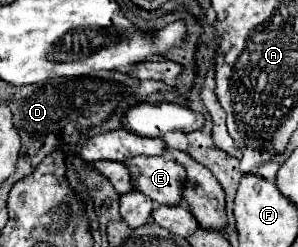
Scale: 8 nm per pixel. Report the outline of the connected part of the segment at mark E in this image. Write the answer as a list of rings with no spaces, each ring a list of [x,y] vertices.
[[[169,153],[157,157],[129,157],[123,161],[131,181],[145,197],[159,205],[181,205],[181,187],[185,187],[185,169]]]

